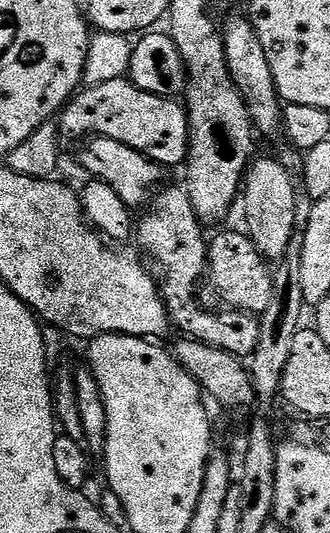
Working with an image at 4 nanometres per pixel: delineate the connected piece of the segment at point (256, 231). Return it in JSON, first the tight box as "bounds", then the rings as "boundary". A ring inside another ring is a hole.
{"bounds":[242,159,296,259],"boundary":[[[279,159],[258,161],[249,168],[242,185],[242,205],[244,201],[244,213],[248,216],[246,232],[253,243],[260,248],[265,258],[280,259],[290,247],[290,239],[296,226],[294,223],[294,183],[290,183],[290,175],[286,167],[282,167]]]}

